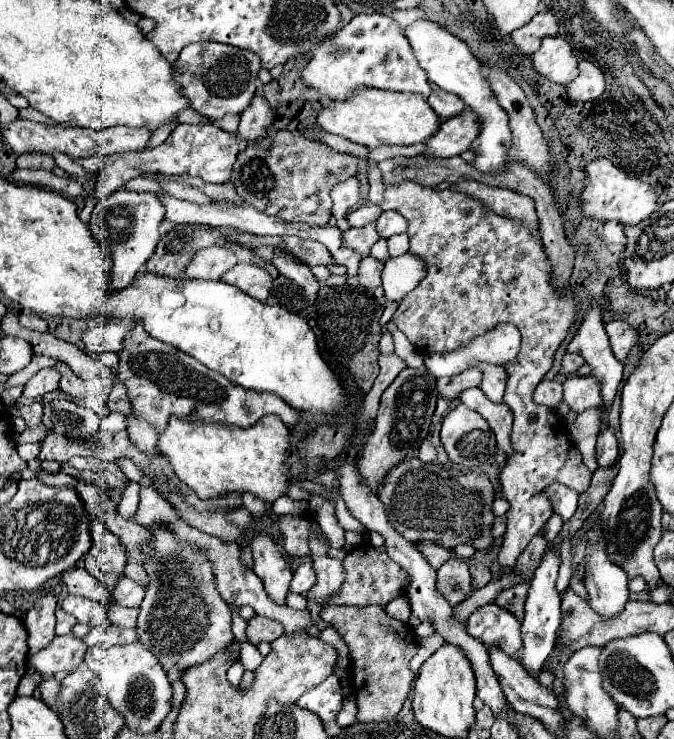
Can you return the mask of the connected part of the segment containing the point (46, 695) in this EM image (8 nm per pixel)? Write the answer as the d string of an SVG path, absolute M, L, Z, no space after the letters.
M44 680L40 686L38 686L40 694L42 694L42 700L54 710L56 706L56 692L58 692L58 682L56 680Z

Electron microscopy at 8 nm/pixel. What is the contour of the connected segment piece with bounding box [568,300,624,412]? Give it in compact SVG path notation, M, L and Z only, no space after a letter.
M592 300L592 306L588 314L584 316L576 336L570 340L568 350L582 354L586 358L586 364L592 366L592 376L600 378L602 396L606 402L604 412L608 412L616 396L618 384L622 382L624 366L612 354L610 340L604 330L604 322L602 322L602 308L598 306L596 300Z

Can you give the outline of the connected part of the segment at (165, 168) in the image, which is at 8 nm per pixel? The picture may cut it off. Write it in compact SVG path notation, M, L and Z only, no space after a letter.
M178 124L176 130L166 138L156 148L148 150L138 150L138 152L122 152L122 154L112 154L102 158L102 170L98 172L95 179L93 192L94 200L104 200L118 188L122 188L128 180L142 176L142 174L190 174L190 176L200 176L206 182L212 184L222 184L230 180L232 174L232 164L238 156L238 144L236 138L222 128L214 124Z

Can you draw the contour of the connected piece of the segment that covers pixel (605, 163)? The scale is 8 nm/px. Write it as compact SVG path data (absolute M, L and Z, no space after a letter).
M604 158L592 160L586 166L586 174L588 174L588 180L586 180L586 188L582 192L582 210L590 218L596 218L600 222L618 220L622 224L634 226L640 220L648 218L658 206L658 194L648 182L628 176L626 172L616 168L610 160L604 160Z

